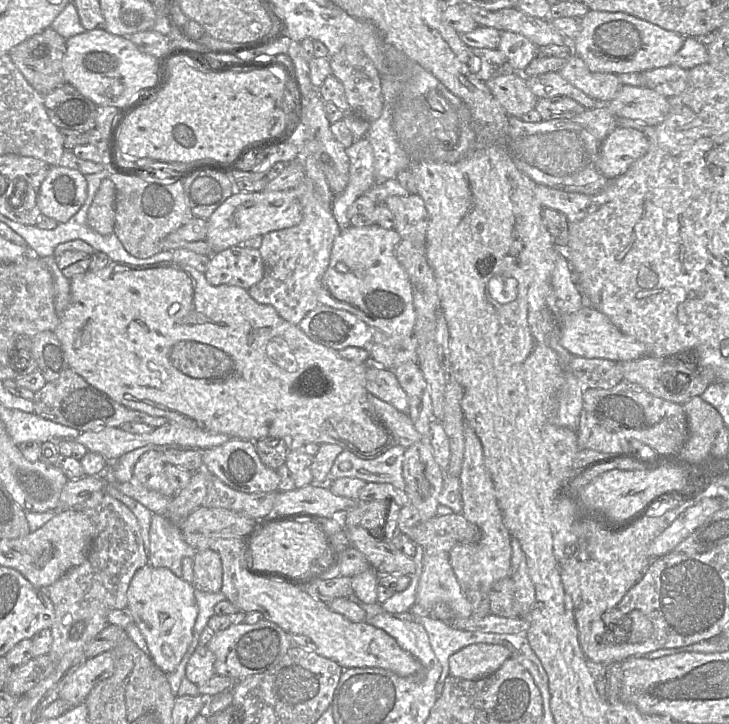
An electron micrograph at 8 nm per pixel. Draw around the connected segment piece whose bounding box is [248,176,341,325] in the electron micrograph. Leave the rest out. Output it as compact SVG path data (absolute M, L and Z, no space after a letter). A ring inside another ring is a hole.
M305 176L294 189L301 204L302 220L296 226L263 235L259 251L264 276L248 289L248 293L258 303L273 306L286 321L298 325L307 313L319 305L317 292L330 262L334 239L341 229L332 213L331 204L321 203L317 199L308 177Z

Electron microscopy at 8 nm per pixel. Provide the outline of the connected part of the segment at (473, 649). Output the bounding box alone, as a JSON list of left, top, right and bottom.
[449,643,511,680]

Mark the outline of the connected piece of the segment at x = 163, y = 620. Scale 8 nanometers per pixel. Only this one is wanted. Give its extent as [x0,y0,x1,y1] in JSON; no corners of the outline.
[127,565,198,674]

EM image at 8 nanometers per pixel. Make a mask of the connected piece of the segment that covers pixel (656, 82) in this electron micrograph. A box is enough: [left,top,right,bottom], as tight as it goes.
[641,65,688,98]

